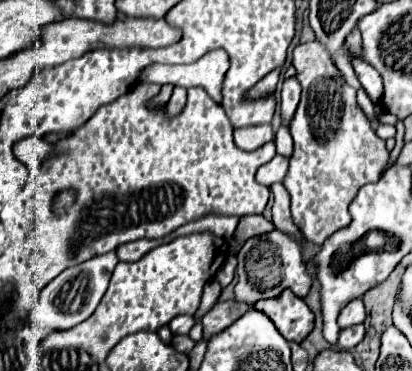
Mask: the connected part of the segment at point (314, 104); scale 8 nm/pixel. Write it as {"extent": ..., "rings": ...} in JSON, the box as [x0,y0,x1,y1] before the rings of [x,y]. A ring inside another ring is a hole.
{"extent":[282,42,388,246],"rings":[[[306,42],[298,44],[292,54],[292,64],[296,68],[296,78],[302,86],[302,100],[298,106],[298,112],[290,124],[290,134],[294,138],[294,154],[290,158],[290,168],[282,180],[286,186],[290,198],[292,198],[292,220],[298,224],[302,234],[312,240],[314,244],[322,246],[326,238],[330,238],[334,232],[346,228],[350,224],[350,212],[348,206],[356,198],[358,190],[364,184],[376,182],[382,174],[382,168],[388,162],[388,150],[384,146],[384,140],[380,140],[370,120],[364,116],[360,106],[356,104],[356,90],[348,86],[334,66],[332,56],[320,42]]]}

